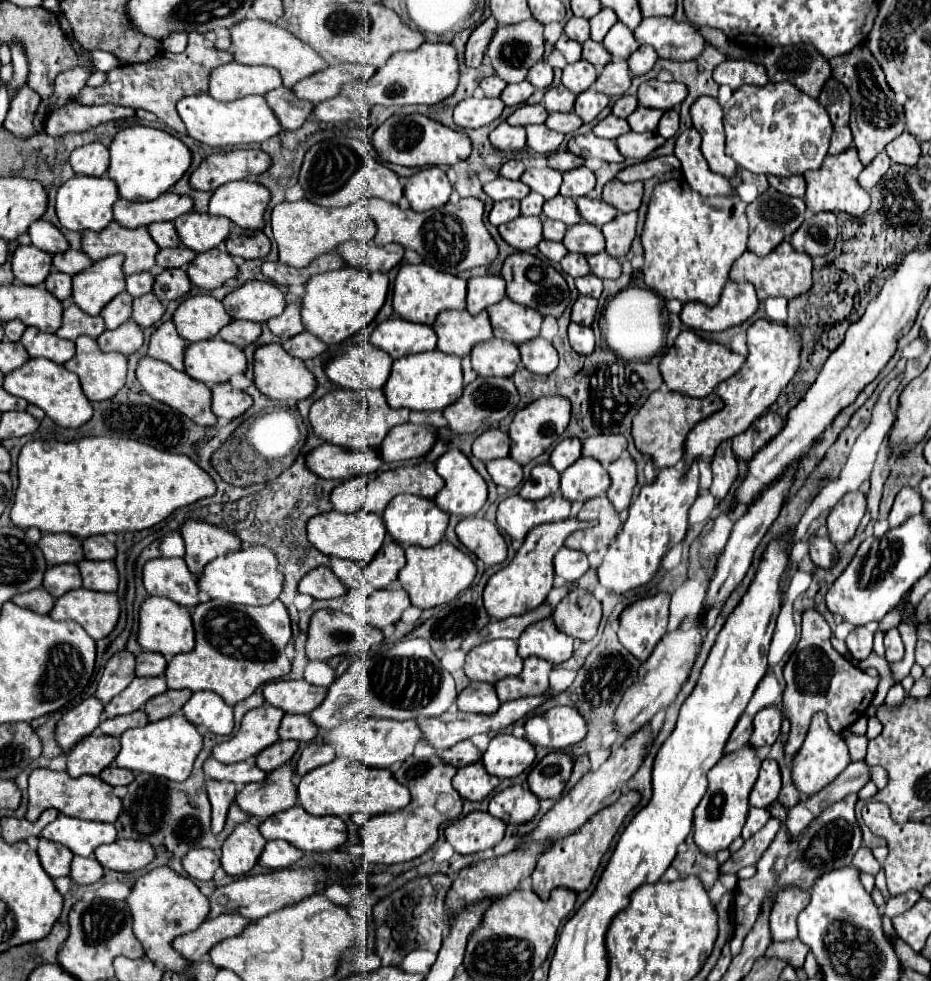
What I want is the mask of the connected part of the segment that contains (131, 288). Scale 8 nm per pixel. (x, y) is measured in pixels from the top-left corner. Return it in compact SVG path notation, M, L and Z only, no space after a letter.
M139 272L133 276L127 276L127 292L137 298L141 294L149 294L153 290L155 276L151 272Z

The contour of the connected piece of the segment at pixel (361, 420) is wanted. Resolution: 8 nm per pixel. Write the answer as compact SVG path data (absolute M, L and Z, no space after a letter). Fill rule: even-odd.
M335 390L325 394L323 398L315 400L311 410L311 426L317 436L321 436L329 444L345 446L351 450L359 448L379 448L383 438L393 426L405 424L409 420L409 410L407 408L397 408L393 410L387 404L385 392L383 390L365 390L365 392L355 392L355 390Z

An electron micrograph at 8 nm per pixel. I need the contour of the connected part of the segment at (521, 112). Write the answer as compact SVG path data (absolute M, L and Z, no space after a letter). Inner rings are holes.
M523 104L519 106L509 118L507 122L513 126L529 126L529 124L545 124L547 120L547 110L543 104Z

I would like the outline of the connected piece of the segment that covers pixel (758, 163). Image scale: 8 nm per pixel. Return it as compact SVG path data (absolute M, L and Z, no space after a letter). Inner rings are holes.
M789 82L765 86L741 86L733 92L729 102L723 106L723 126L725 126L725 152L737 162L739 168L745 168L753 174L773 174L773 176L795 176L805 174L807 170L819 170L823 158L829 150L829 140L833 134L833 124L827 110L819 100L809 98Z

